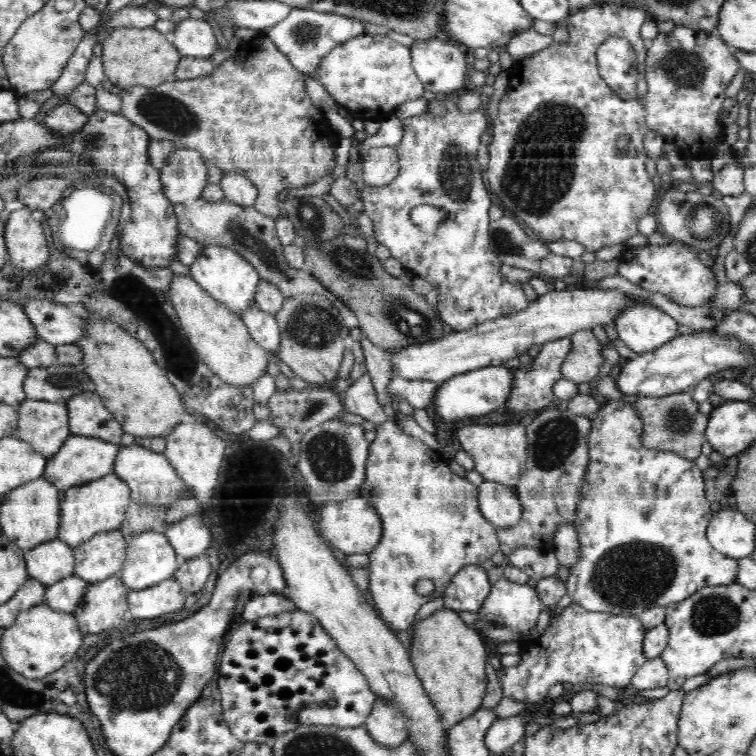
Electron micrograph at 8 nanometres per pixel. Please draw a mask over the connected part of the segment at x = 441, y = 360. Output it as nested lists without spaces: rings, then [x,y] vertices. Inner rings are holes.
[[[593,288],[573,290],[548,290],[548,294],[539,296],[536,302],[513,313],[512,316],[500,316],[496,320],[479,324],[467,331],[455,331],[436,342],[408,346],[402,351],[388,351],[393,378],[406,380],[432,380],[442,382],[451,379],[452,374],[464,374],[470,370],[485,366],[498,366],[502,362],[524,354],[534,344],[550,343],[556,338],[567,337],[580,330],[592,330],[594,326],[604,326],[614,322],[624,310],[641,304],[633,295]]]

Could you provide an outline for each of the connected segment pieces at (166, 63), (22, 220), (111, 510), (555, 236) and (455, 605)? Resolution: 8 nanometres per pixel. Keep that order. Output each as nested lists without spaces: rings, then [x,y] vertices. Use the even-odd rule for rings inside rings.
[[[120,27],[111,30],[103,40],[101,59],[107,81],[114,87],[128,89],[132,86],[156,87],[173,79],[176,68],[179,67],[182,54],[174,42],[167,39],[154,27]]]
[[[27,207],[20,208],[10,214],[4,227],[8,261],[14,267],[29,272],[38,270],[38,266],[46,264],[50,258],[48,242],[44,240],[44,232],[40,223],[32,218],[32,213]]]
[[[116,473],[67,488],[62,493],[57,538],[76,547],[90,540],[96,533],[118,529],[131,504],[129,486]]]
[[[588,5],[582,9],[578,9],[578,14],[571,14],[564,20],[568,32],[570,32],[570,42],[568,44],[556,44],[554,41],[548,48],[541,49],[540,52],[533,53],[532,56],[524,57],[513,62],[511,68],[507,70],[508,88],[504,94],[500,104],[498,104],[498,114],[494,120],[490,120],[490,132],[492,132],[492,143],[489,145],[490,160],[488,169],[485,172],[486,182],[490,188],[491,194],[504,210],[508,210],[512,217],[522,224],[532,228],[534,234],[539,239],[544,241],[559,241],[566,242],[567,240],[575,240],[579,242],[586,252],[596,252],[604,247],[622,245],[626,240],[635,234],[638,234],[638,224],[640,220],[650,214],[650,208],[656,200],[656,189],[650,182],[650,176],[646,172],[647,152],[644,149],[643,142],[648,132],[648,127],[645,126],[645,112],[642,107],[642,97],[647,92],[647,79],[646,79],[646,63],[645,57],[647,56],[648,43],[643,39],[641,27],[646,22],[647,12],[642,8],[628,8],[628,6],[592,6]],[[620,37],[625,38],[633,46],[636,51],[636,67],[639,73],[637,97],[635,99],[624,100],[600,77],[597,65],[596,51],[598,47],[609,38]],[[622,136],[628,136],[630,143],[626,146],[624,151],[618,151],[616,142]]]
[[[478,565],[463,567],[452,578],[444,594],[444,607],[459,611],[477,612],[491,592],[486,570]]]

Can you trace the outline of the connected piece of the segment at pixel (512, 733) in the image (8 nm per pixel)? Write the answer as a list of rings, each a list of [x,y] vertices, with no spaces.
[[[521,715],[496,719],[486,731],[484,744],[492,754],[501,755],[508,748],[512,748],[516,742],[525,738],[526,723]]]

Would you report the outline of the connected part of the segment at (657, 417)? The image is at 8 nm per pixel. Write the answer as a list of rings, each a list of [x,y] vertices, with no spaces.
[[[680,391],[661,397],[636,397],[636,407],[643,421],[642,443],[647,448],[663,449],[679,453],[688,460],[695,461],[702,454],[709,414],[703,414],[692,393]]]

